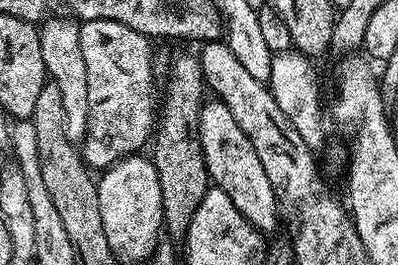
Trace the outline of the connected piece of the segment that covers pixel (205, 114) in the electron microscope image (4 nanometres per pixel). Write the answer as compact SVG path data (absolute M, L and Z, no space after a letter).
M210 99L202 106L200 147L204 151L204 163L211 182L217 189L224 191L224 195L228 195L232 203L236 203L236 211L240 211L240 215L244 215L244 219L248 219L248 223L252 223L252 227L256 227L259 233L277 234L278 213L280 214L278 197L272 183L268 183L268 175L264 175L264 167L260 164L260 158L256 156L248 135L240 131L240 123L236 123L232 111L228 111L228 107L224 107L220 100Z

